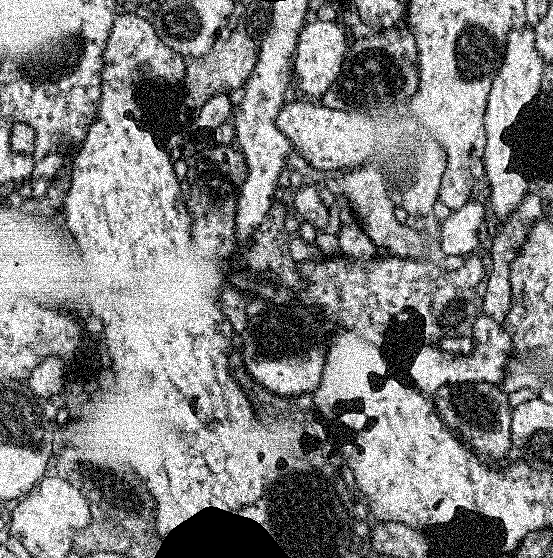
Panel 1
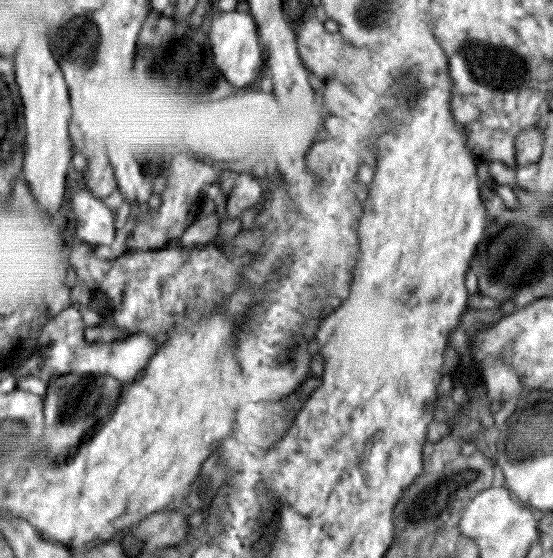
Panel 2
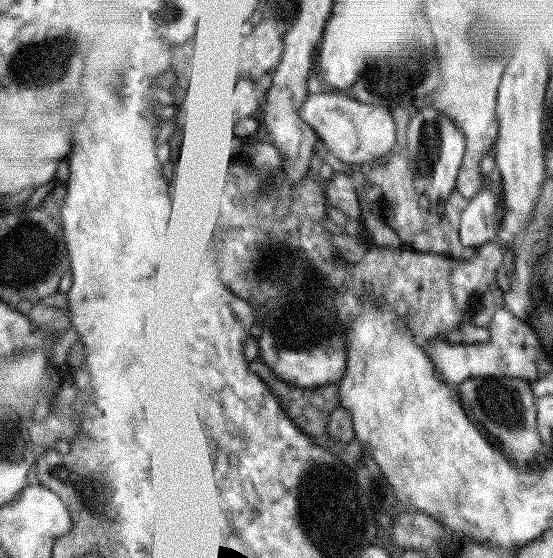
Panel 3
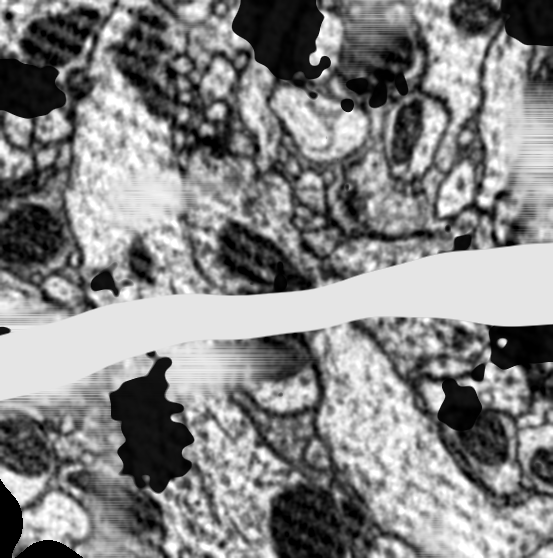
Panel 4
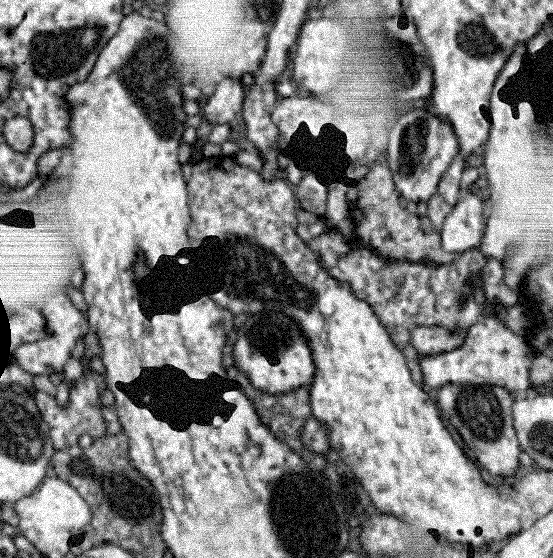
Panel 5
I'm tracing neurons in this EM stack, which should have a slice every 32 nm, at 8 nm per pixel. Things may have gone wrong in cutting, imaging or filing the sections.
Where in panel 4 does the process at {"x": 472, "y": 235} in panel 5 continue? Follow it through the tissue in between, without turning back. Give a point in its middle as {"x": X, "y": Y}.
{"x": 456, "y": 193}

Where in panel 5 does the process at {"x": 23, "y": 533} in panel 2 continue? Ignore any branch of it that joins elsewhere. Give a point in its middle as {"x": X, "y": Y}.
{"x": 528, "y": 550}

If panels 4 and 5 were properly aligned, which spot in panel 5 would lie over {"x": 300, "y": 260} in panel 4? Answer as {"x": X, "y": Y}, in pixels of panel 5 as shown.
{"x": 302, "y": 273}

